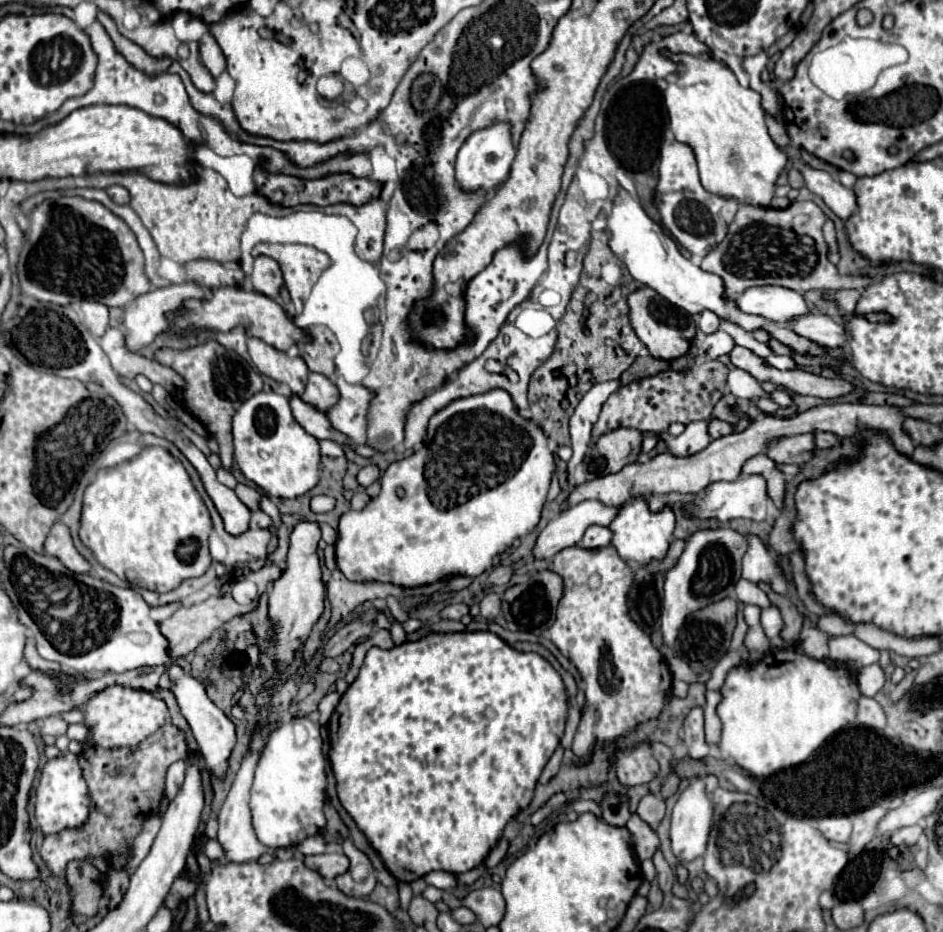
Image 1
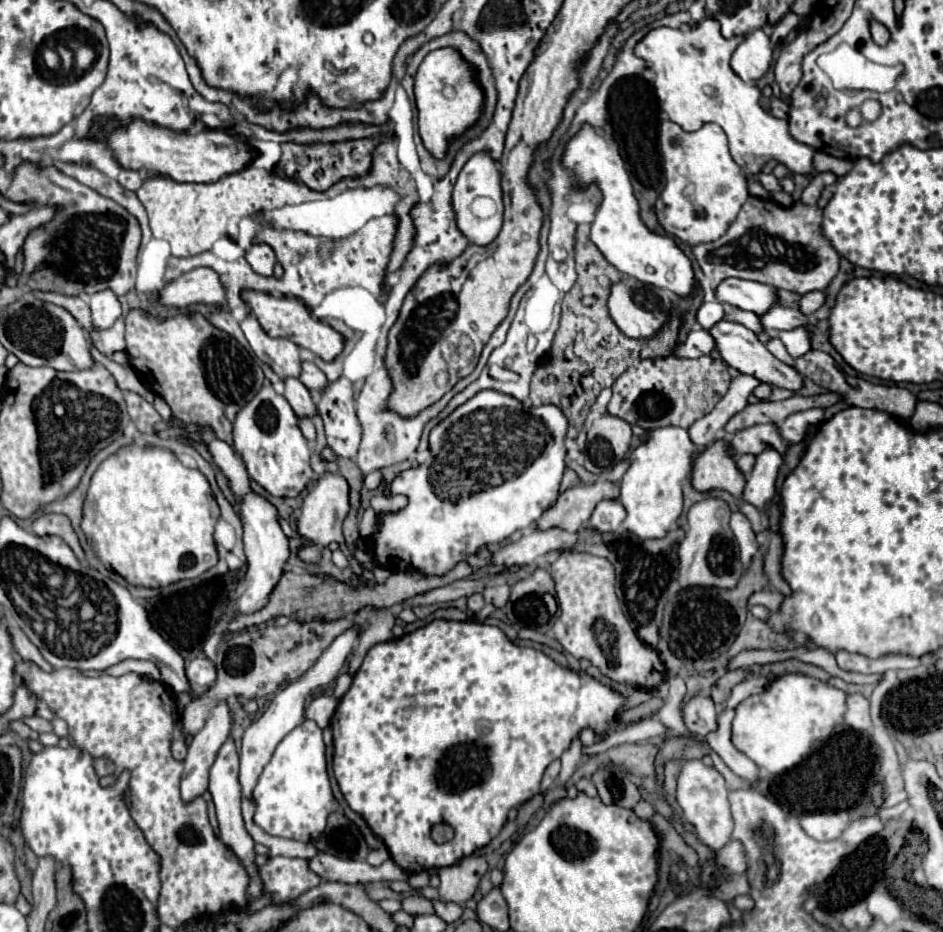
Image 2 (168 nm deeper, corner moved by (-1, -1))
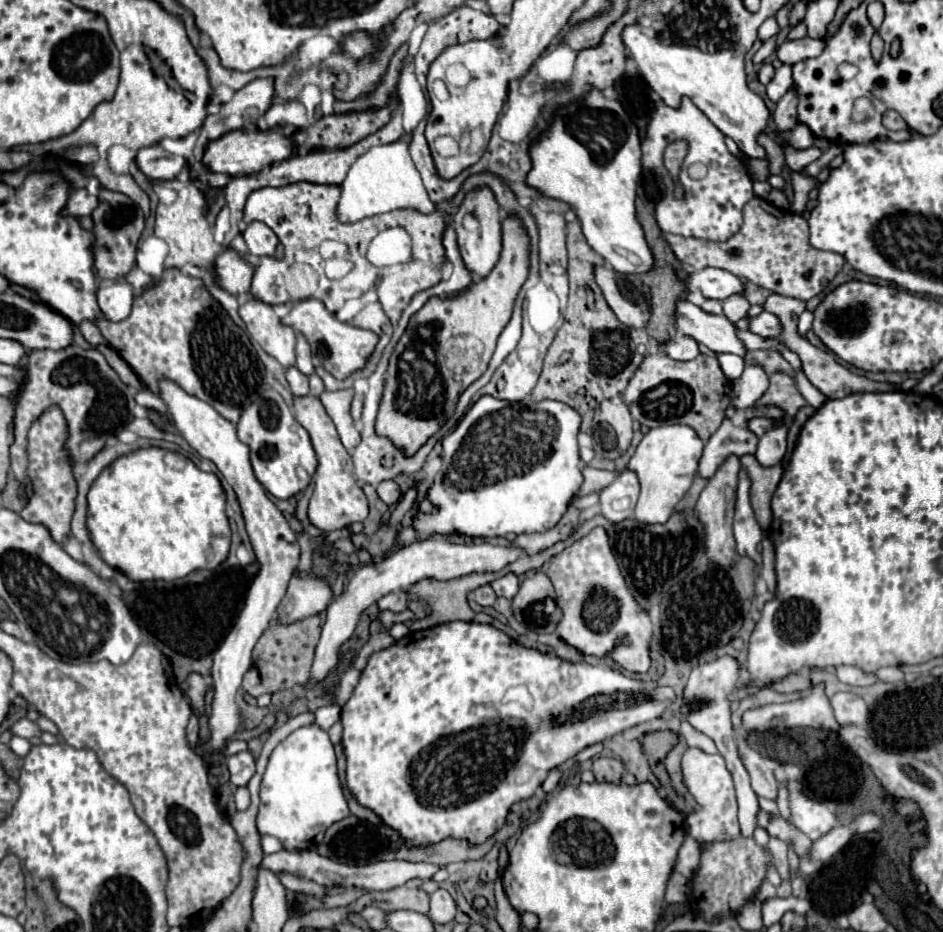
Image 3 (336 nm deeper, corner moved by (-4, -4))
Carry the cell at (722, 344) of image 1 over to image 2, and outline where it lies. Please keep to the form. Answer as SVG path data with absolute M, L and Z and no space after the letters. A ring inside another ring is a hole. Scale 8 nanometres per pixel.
M700 328L700 330L692 330L684 344L676 344L674 356L700 358L710 354L712 350L714 350L714 338L710 338L710 334L706 334L706 330Z

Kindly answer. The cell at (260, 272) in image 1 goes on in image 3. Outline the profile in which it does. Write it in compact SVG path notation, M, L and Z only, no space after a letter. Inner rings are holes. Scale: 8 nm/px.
M253 221L247 225L247 229L243 231L243 239L249 247L251 255L257 257L265 257L265 255L273 255L275 247L279 243L277 235L273 233L273 229L269 229L265 223L261 221Z

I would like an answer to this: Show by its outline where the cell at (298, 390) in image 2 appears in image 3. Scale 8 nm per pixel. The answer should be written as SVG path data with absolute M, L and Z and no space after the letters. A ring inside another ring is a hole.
M289 367L289 369L287 369L287 381L289 381L289 385L291 385L291 393L293 393L293 395L307 395L307 393L309 393L307 375L301 373L297 367Z

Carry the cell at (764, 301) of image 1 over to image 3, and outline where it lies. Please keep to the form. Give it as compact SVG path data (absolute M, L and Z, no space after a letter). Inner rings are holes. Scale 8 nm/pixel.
M713 267L689 273L685 283L691 293L701 291L703 297L707 299L727 299L731 293L743 291L743 283L739 277L735 277L729 271L713 269Z

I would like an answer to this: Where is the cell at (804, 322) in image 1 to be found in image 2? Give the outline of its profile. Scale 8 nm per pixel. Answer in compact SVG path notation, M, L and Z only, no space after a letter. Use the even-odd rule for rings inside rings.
M774 306L762 316L762 324L766 330L796 330L800 326L808 326L808 316L802 314L796 308L786 308L786 306Z

